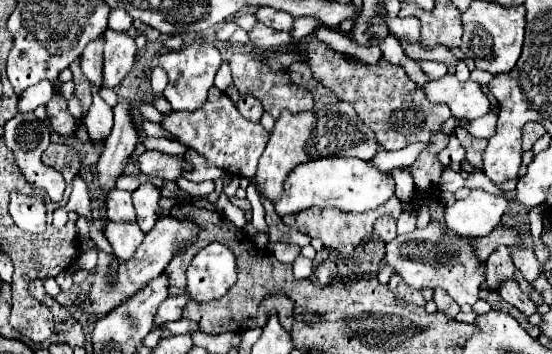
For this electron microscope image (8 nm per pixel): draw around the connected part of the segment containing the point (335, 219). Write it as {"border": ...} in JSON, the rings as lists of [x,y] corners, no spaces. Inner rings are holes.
{"border":[[[391,198],[387,204],[383,204],[379,210],[367,210],[367,212],[361,212],[361,214],[355,214],[355,212],[341,212],[339,208],[325,208],[325,212],[319,212],[317,208],[311,208],[311,210],[303,210],[295,216],[285,216],[283,218],[283,224],[287,226],[293,226],[297,228],[299,232],[311,236],[311,238],[321,238],[323,244],[327,248],[333,248],[333,250],[339,250],[341,254],[349,254],[353,252],[363,240],[367,240],[371,234],[373,234],[373,224],[379,216],[391,216],[391,218],[399,218],[403,212],[403,202],[399,198]]]}

